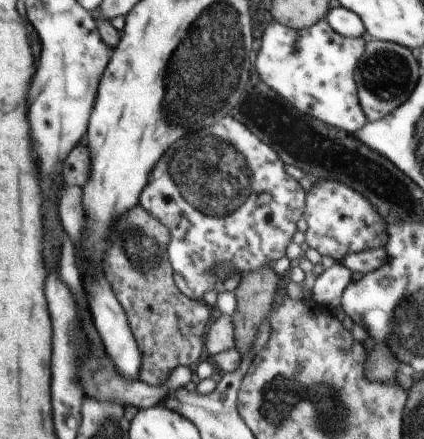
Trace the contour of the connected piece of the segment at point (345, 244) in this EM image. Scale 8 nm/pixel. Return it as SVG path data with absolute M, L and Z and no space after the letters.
M313 180L312 188L306 192L303 218L307 221L307 246L315 248L321 256L331 256L339 263L345 255L378 249L384 247L388 241L387 221L378 213L368 197L359 194L350 186L339 181Z

